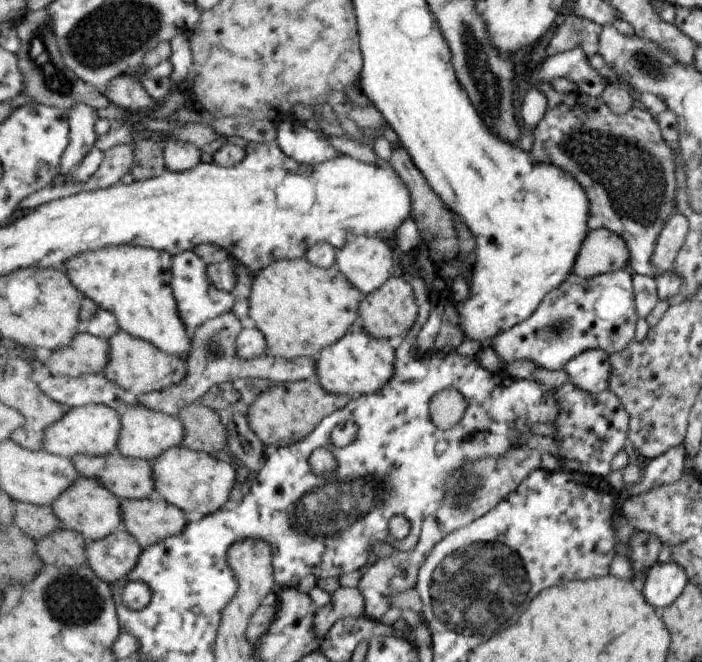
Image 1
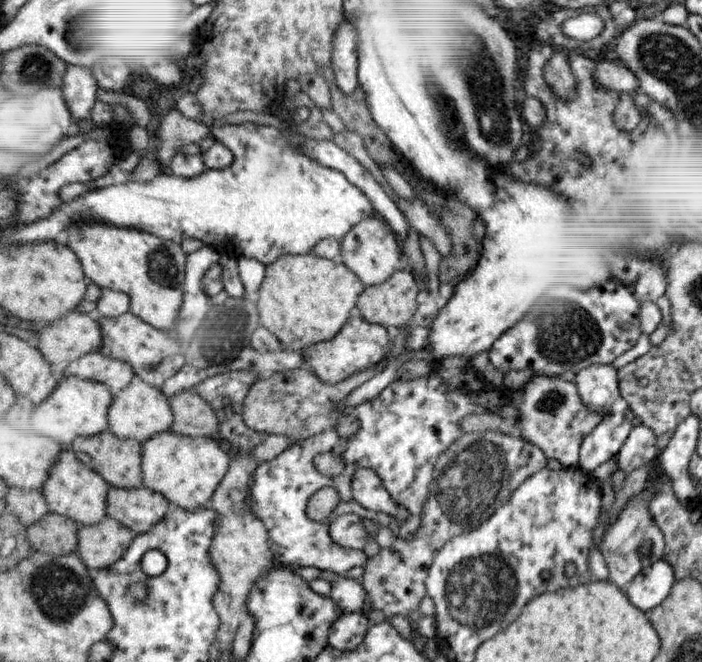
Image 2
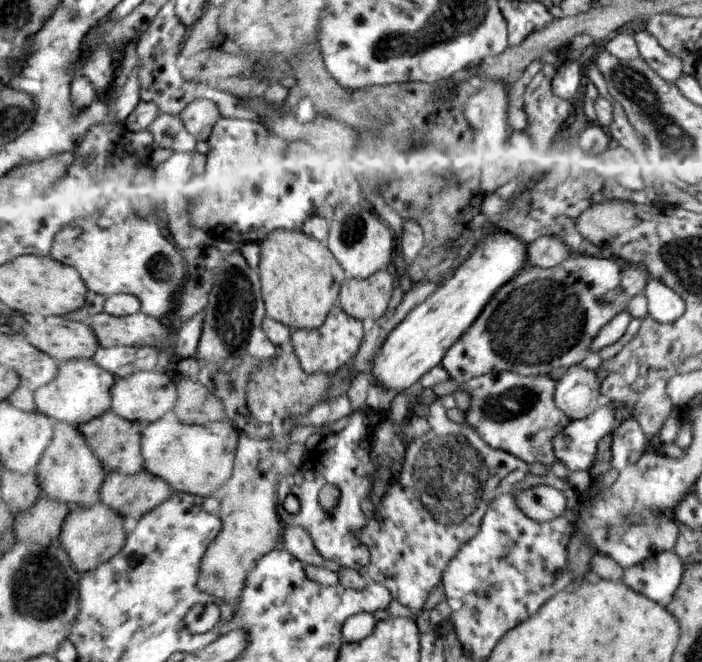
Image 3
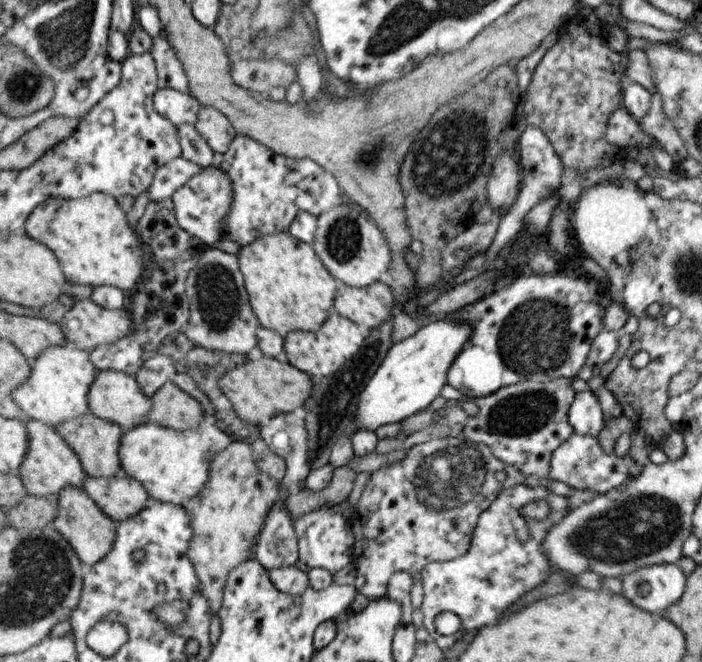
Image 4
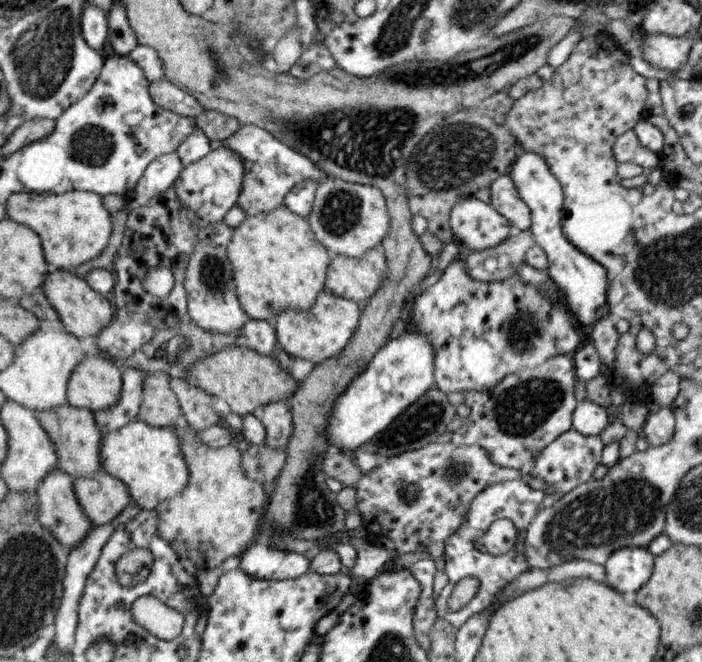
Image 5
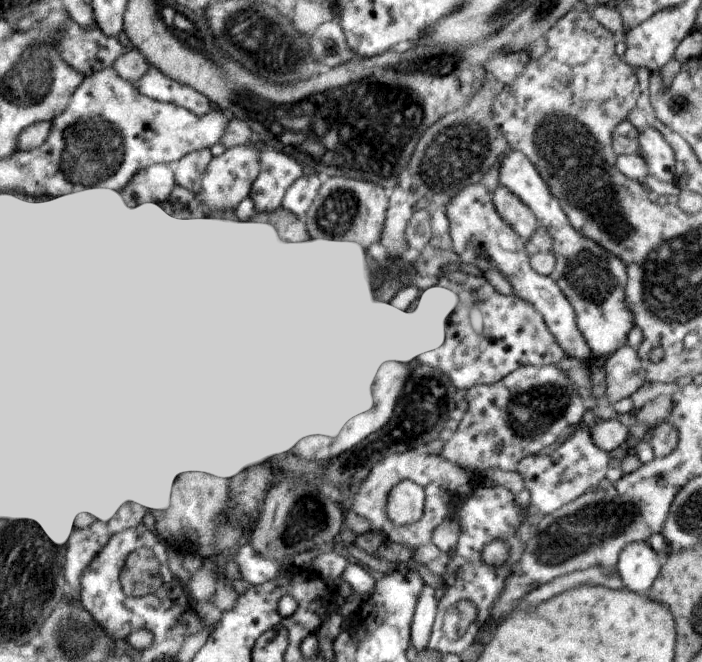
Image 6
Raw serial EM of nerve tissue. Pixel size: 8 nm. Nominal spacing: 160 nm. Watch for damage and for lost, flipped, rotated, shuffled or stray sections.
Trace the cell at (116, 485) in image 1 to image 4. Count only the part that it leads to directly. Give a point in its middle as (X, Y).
(97, 442)

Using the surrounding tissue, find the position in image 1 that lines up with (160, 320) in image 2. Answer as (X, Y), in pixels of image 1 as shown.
(153, 327)

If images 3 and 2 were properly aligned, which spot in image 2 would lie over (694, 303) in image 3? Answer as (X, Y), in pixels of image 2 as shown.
(698, 328)

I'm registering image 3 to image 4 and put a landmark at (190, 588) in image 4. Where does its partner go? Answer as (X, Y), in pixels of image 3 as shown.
(196, 579)

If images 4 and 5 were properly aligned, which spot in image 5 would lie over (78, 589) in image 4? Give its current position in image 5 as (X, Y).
(69, 599)

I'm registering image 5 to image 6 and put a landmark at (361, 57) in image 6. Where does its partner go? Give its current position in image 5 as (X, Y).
(360, 66)

